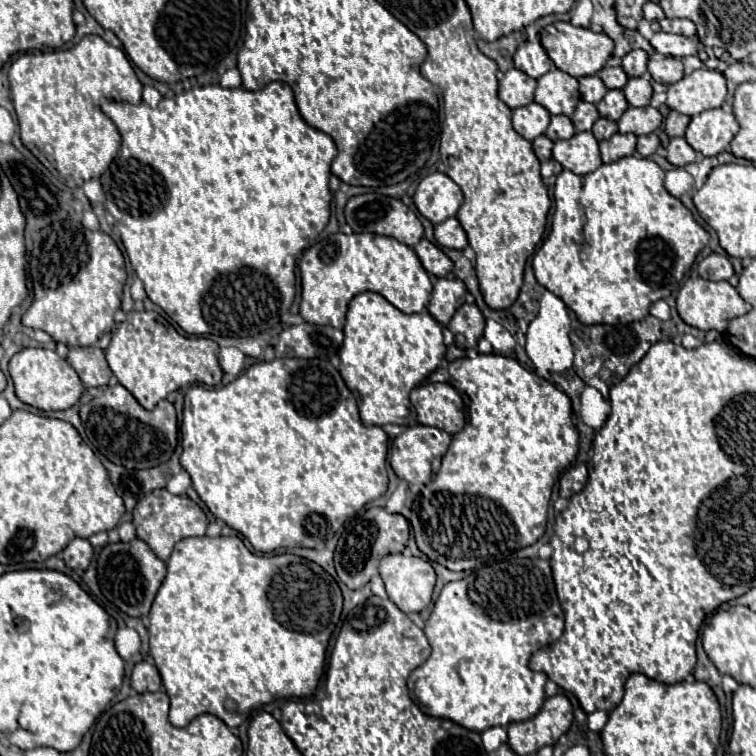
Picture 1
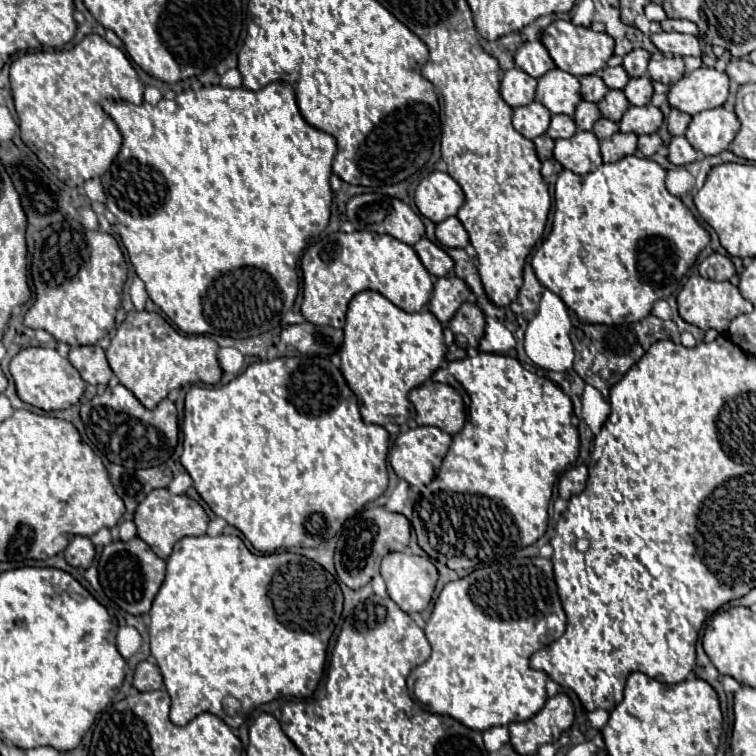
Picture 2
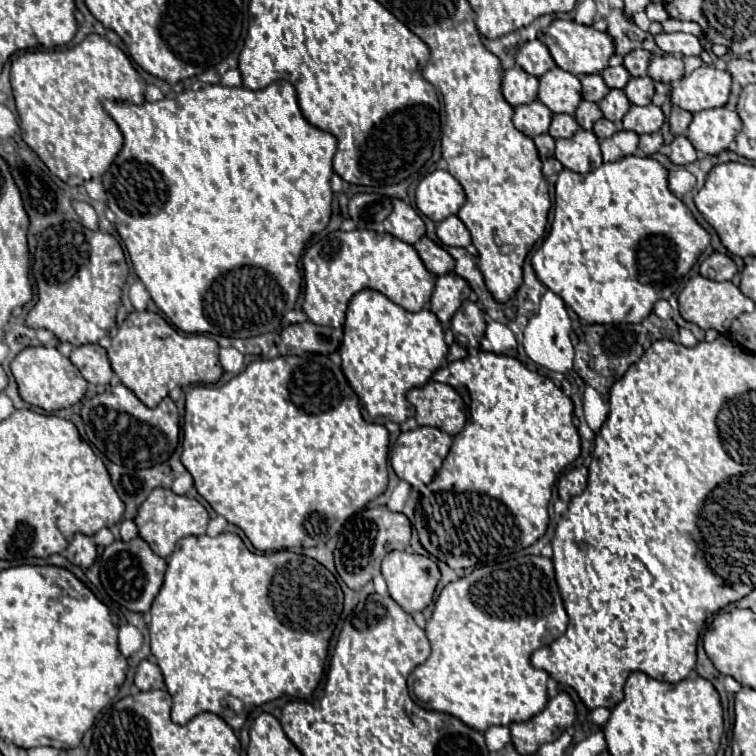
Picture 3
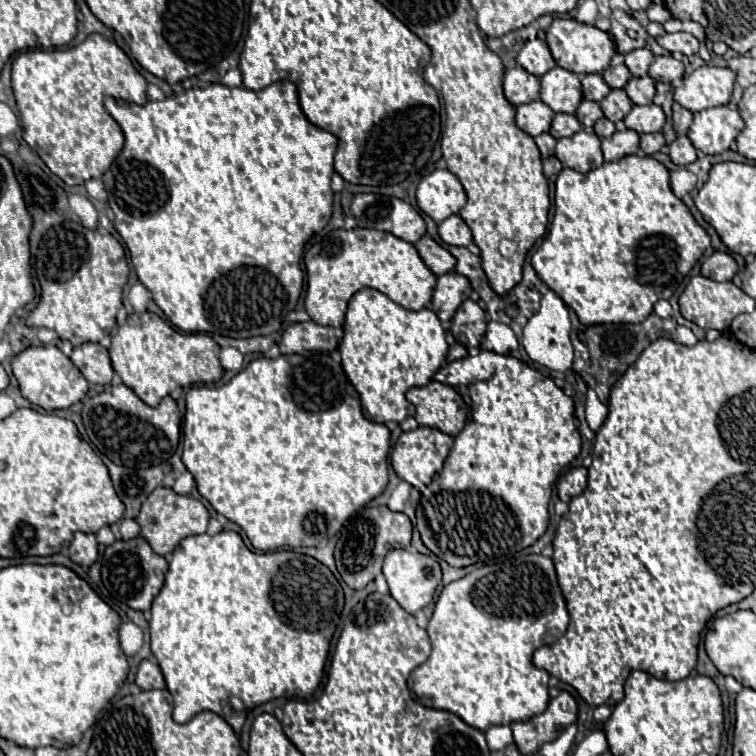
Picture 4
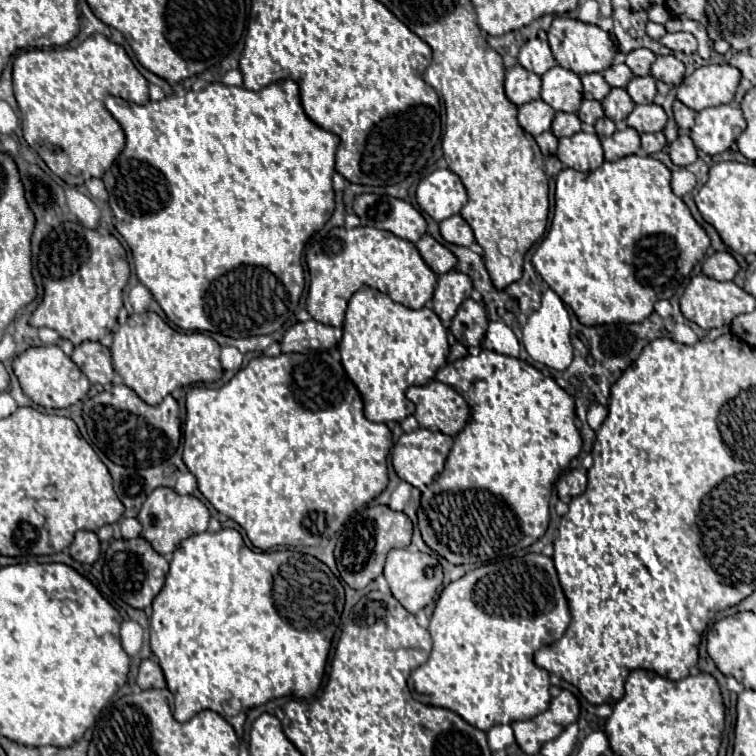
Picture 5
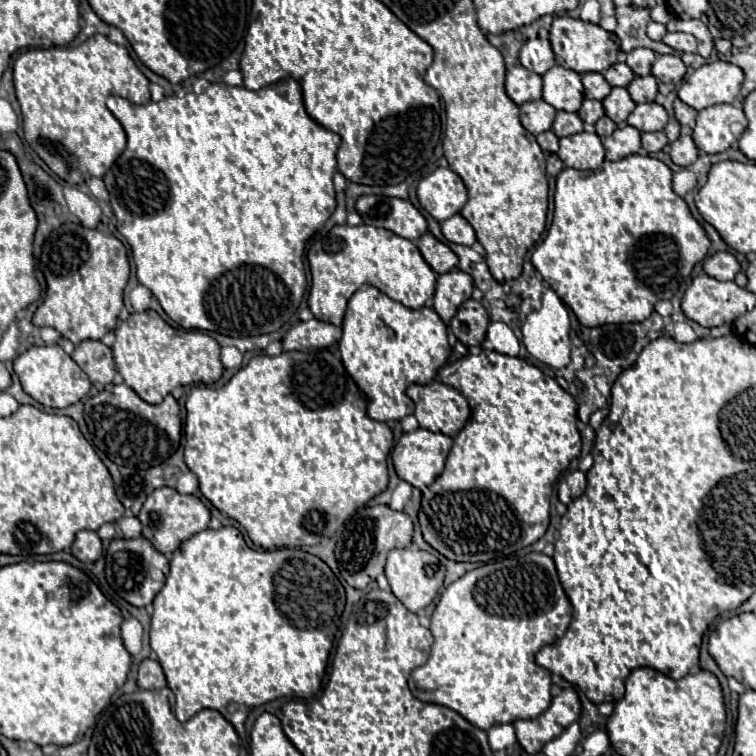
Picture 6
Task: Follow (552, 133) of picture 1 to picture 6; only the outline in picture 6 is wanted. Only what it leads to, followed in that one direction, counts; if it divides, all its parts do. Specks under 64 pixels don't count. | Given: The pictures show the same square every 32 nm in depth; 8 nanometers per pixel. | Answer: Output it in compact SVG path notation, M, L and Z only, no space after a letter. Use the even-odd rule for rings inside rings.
M560 110L560 112L556 114L556 120L554 120L552 130L554 130L554 134L556 134L558 138L562 138L562 136L572 136L572 134L584 130L584 122L582 122L582 118L580 118L576 112L564 112L564 110Z

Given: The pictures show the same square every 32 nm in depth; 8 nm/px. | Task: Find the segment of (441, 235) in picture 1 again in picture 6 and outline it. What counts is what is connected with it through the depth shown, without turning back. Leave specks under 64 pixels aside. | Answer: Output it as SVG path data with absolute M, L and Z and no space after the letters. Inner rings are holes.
M454 214L452 218L444 220L442 222L442 232L454 244L472 246L476 242L476 232L474 232L470 222L462 214Z

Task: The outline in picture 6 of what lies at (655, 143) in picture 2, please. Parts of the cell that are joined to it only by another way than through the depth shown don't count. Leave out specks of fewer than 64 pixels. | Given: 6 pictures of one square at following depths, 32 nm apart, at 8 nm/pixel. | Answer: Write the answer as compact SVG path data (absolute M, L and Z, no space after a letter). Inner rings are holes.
M646 132L646 134L642 134L642 148L650 154L664 150L666 144L668 144L668 138L666 138L664 132Z

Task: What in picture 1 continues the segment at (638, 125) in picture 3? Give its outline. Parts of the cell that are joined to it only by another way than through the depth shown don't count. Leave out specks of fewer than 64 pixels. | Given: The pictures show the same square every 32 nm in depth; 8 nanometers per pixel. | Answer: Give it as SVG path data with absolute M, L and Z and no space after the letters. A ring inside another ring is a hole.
M630 106L618 120L618 128L622 134L632 132L636 136L652 134L654 130L660 128L660 124L662 124L662 114L652 106L644 106L644 108Z

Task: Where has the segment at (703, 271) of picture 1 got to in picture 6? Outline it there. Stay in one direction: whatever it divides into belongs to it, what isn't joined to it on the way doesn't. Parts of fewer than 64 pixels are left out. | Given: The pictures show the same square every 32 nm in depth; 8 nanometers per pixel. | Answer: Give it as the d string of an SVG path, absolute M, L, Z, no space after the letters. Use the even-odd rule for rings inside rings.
M716 252L704 260L704 272L716 280L734 280L740 264L730 252Z

